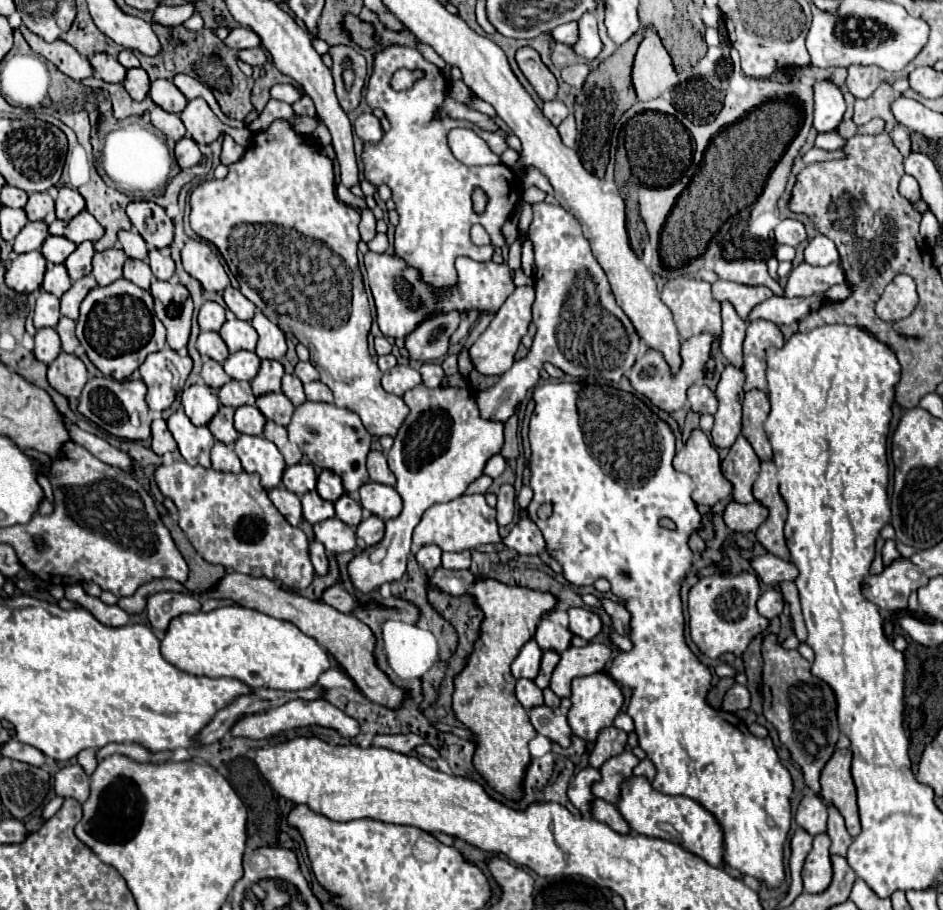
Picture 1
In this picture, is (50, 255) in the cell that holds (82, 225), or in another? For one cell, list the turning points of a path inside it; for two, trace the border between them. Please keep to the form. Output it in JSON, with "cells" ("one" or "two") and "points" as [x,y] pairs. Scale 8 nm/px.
{"cells":"two","points":[[49,234],[60,237],[66,237],[66,239],[69,239],[70,241],[72,241],[72,243],[75,243],[77,246]]}

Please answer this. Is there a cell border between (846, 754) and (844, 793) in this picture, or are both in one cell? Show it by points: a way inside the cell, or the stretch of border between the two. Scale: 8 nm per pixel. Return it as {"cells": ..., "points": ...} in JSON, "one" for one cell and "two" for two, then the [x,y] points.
{"cells":"one","points":[[838,773]]}

